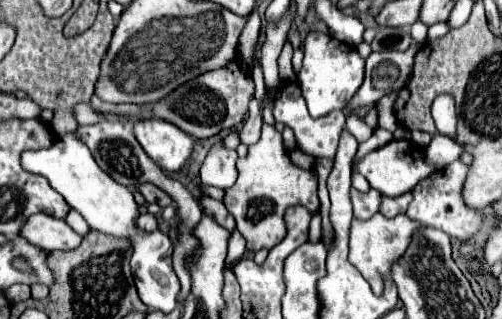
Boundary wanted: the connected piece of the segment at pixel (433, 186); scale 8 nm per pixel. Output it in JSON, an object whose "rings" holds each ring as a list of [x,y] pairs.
{"rings":[[[454,161],[444,169],[434,171],[428,179],[422,179],[414,189],[412,189],[412,203],[406,211],[406,215],[412,221],[418,221],[422,225],[434,227],[434,229],[442,229],[444,233],[448,233],[450,237],[456,237],[460,241],[470,239],[472,235],[476,235],[476,231],[484,225],[484,217],[480,211],[472,211],[464,205],[462,201],[462,185],[464,185],[464,177],[468,173],[468,165]]]}

